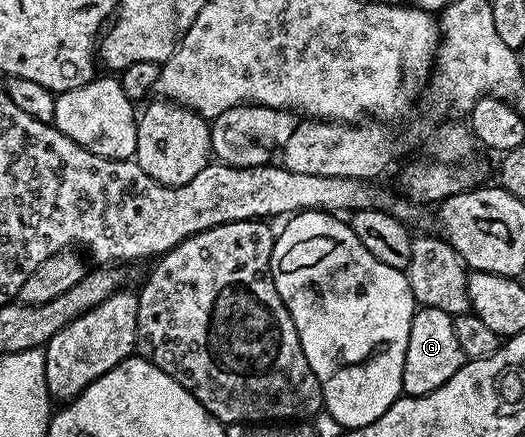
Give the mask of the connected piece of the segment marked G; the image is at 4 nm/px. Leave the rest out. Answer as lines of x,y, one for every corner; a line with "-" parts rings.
416,307
409,326
409,346
403,350
403,392
409,396
429,394
449,382
464,362
453,317
445,310

